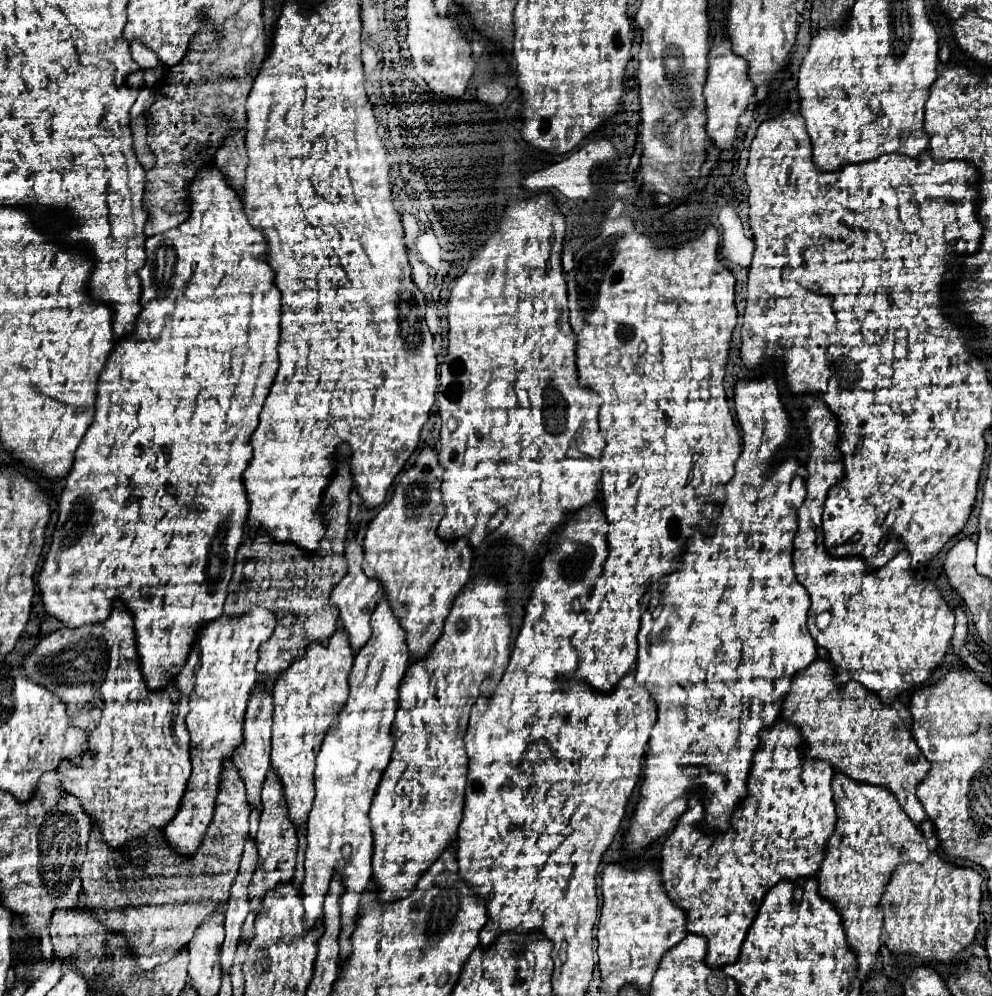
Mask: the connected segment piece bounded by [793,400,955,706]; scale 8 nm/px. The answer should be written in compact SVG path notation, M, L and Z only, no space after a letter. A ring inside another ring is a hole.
M817 400L811 404L807 412L807 424L811 430L811 456L807 462L809 474L805 480L807 498L797 512L799 526L793 540L793 566L799 584L803 584L803 588L811 598L811 608L807 618L809 632L817 642L817 646L827 650L839 686L845 686L849 680L855 680L863 684L869 692L877 694L883 704L891 706L891 702L897 696L921 688L931 678L933 670L943 664L943 658L951 646L955 616L953 610L949 610L949 606L943 602L939 588L931 580L919 580L919 582L915 580L915 574L909 568L909 554L905 552L899 552L891 562L887 562L883 568L875 572L865 570L863 558L857 556L833 558L827 554L823 546L823 530L821 530L823 504L829 488L843 478L843 462L839 460L841 454L837 450L837 418L831 414L831 410L827 410L827 406L821 400ZM821 612L831 614L831 622L825 630L819 630L815 624L815 618Z

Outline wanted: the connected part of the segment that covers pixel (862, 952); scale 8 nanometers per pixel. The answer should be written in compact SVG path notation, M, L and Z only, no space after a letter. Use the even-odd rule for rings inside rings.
M837 772L833 776L833 800L837 808L837 828L827 842L825 860L817 876L819 894L837 908L847 932L847 944L855 950L859 962L857 978L865 980L881 948L883 920L879 920L879 900L885 886L899 864L923 864L929 850L921 830L903 814L897 798L887 788L859 784Z

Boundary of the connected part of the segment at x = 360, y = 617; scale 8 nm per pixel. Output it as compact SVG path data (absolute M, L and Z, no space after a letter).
M349 540L345 546L345 558L347 558L347 574L343 576L343 580L333 588L331 592L331 606L339 610L339 620L341 626L345 628L345 632L349 634L349 644L353 654L357 654L357 650L361 650L367 644L367 638L371 636L371 624L369 618L375 610L375 606L379 604L379 596L381 596L381 586L377 580L367 578L361 570L361 562L363 562L363 548L361 544L357 544L357 540Z

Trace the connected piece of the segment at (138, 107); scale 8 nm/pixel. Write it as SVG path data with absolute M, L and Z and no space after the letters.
M143 88L143 90L139 92L137 102L135 102L133 108L131 108L131 118L141 116L141 114L151 106L151 104L153 104L153 90L151 90L151 88Z

